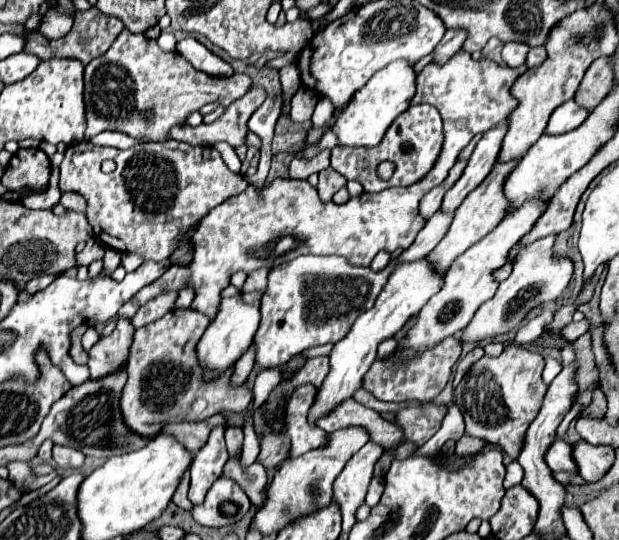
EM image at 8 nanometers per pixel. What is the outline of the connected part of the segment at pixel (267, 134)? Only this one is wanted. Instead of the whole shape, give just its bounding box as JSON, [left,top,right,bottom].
[247,96,281,186]

